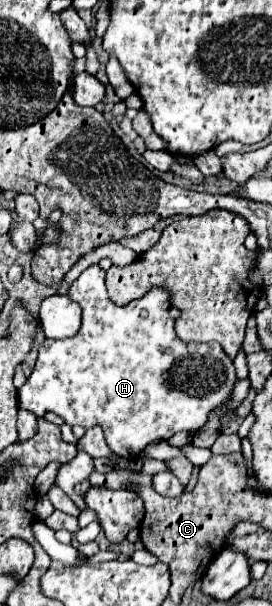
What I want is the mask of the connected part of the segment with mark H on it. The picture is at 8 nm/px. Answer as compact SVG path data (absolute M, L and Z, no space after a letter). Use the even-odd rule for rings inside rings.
M94 264L86 268L72 284L68 296L82 308L82 326L72 338L46 338L38 348L36 366L18 390L18 406L42 418L46 412L58 414L68 426L80 424L84 428L102 426L106 444L122 458L136 458L150 442L170 440L176 432L196 432L208 420L208 412L220 408L228 400L236 382L234 364L226 358L222 346L216 342L182 344L174 332L170 318L170 294L162 286L154 286L142 298L126 306L116 306L104 286L104 270Z

